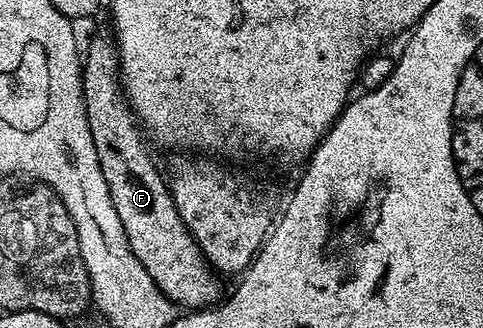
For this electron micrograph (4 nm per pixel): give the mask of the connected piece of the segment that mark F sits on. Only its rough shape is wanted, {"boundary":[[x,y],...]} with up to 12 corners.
{"boundary":[[89,41],[80,80],[134,257],[177,308],[222,299],[120,85]]}

